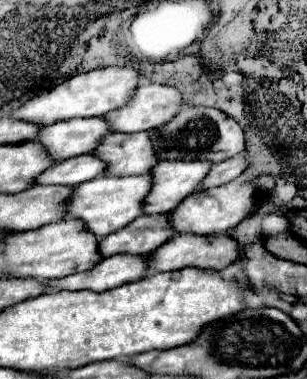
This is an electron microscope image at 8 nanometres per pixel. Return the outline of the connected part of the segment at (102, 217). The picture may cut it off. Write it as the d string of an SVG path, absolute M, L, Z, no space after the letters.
M137 175L137 177L103 177L95 181L85 181L83 185L73 187L71 197L67 197L67 209L65 215L71 215L75 219L81 219L89 233L95 233L95 237L105 237L113 231L123 229L129 225L135 217L141 215L143 199L149 193L151 177L149 175Z

